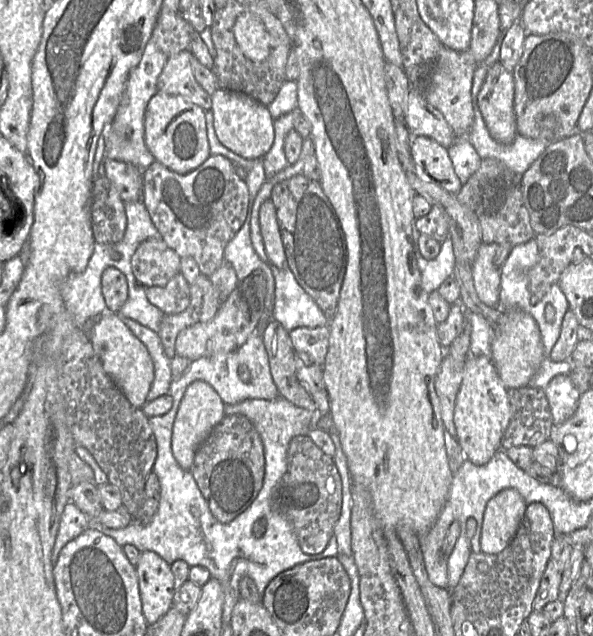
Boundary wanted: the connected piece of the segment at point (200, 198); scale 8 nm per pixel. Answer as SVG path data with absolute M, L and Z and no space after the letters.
M210 155L204 163L193 171L186 174L176 173L159 161L154 161L147 169L143 171L143 203L147 208L150 218L158 230L162 240L173 249L181 258L192 257L198 264L201 274L210 277L222 264L224 260L224 251L227 243L234 237L245 222L248 203L249 203L249 191L247 184L241 179L235 169L235 164L223 155Z

